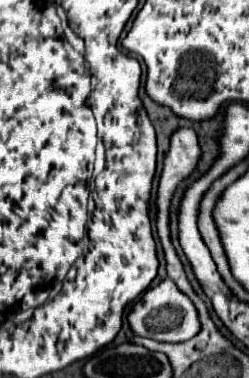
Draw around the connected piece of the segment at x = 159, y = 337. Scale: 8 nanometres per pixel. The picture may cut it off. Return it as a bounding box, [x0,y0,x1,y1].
[128,279,200,343]

